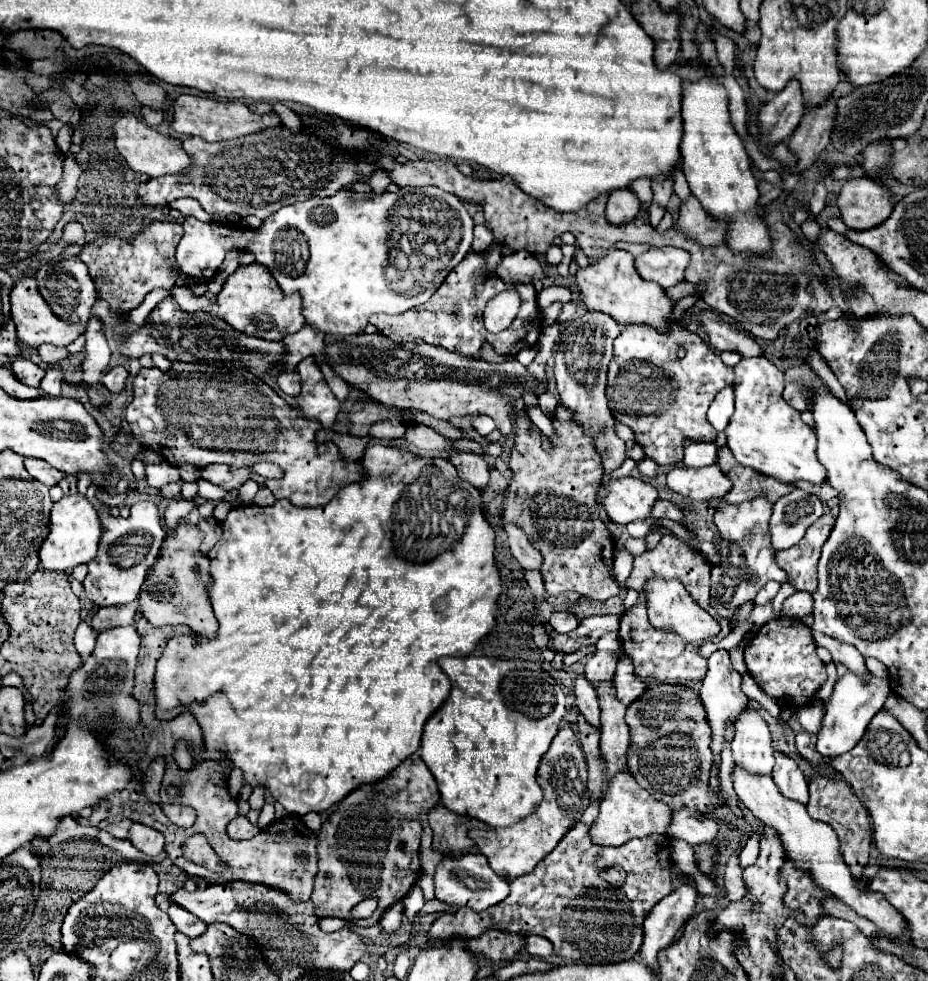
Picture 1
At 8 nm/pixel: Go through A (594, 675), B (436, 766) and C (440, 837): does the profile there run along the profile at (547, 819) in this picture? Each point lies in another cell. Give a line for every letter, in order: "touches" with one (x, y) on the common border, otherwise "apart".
A: apart
B: touches (536, 782)
C: touches (470, 837)

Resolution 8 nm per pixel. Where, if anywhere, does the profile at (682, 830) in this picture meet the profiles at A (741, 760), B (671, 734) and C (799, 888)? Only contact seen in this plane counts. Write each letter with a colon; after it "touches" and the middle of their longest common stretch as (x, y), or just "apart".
A: apart
B: touches (689, 811)
C: apart

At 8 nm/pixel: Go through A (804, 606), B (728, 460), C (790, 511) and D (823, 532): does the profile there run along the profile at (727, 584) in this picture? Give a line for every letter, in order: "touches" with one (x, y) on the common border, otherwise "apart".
A: touches (785, 600)
B: touches (745, 502)
C: touches (768, 531)
D: touches (784, 570)

